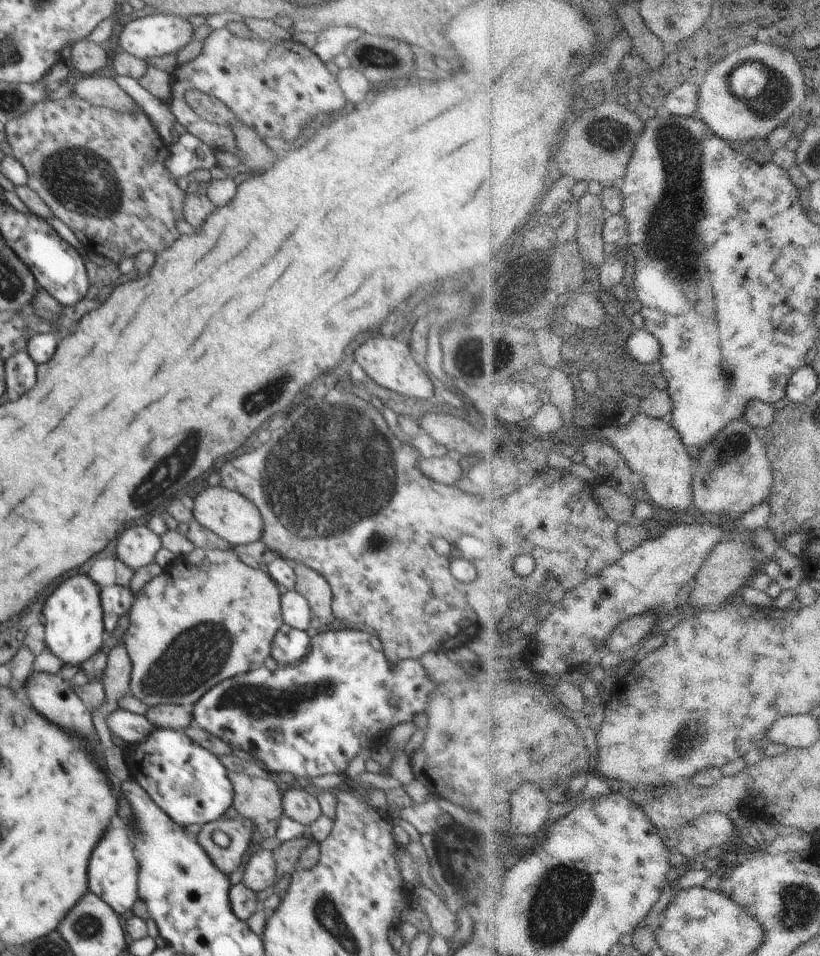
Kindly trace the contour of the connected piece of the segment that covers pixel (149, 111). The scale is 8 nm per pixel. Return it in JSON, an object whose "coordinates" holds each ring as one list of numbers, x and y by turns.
{"coordinates":[[118,75,114,81,136,101,139,107,144,109,144,113,148,115,162,141,170,147,176,136,172,128,176,117,172,114,170,107,156,96,152,96,146,88,142,88,136,78]]}

